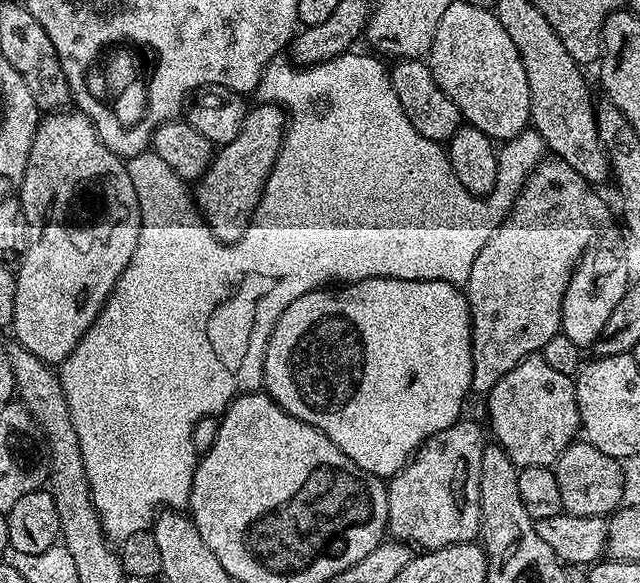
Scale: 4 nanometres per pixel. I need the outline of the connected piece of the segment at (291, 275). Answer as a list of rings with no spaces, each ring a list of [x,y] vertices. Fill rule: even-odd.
[[[346,52],[314,66],[300,67],[289,60],[286,62],[274,60],[266,66],[261,83],[257,85],[255,91],[256,101],[272,102],[273,105],[288,111],[289,115],[285,127],[285,139],[281,142],[281,151],[271,168],[271,176],[267,180],[263,196],[253,212],[249,226],[237,242],[220,242],[216,238],[202,218],[200,210],[197,209],[190,187],[189,190],[185,187],[188,186],[186,179],[171,172],[171,168],[167,168],[163,160],[156,157],[151,160],[148,153],[137,154],[128,159],[131,184],[135,184],[135,196],[139,200],[141,213],[139,244],[135,244],[135,252],[131,252],[131,260],[127,268],[123,268],[99,316],[59,366],[63,396],[71,412],[71,424],[75,424],[75,436],[79,438],[79,452],[83,456],[83,468],[87,472],[91,500],[110,543],[119,544],[127,540],[127,536],[135,536],[135,532],[150,529],[154,518],[166,508],[188,507],[193,487],[193,472],[197,469],[199,461],[199,455],[191,444],[195,424],[199,424],[199,420],[204,418],[220,415],[239,395],[251,394],[262,389],[265,381],[263,376],[265,349],[279,316],[283,316],[283,308],[287,308],[291,300],[299,300],[299,296],[328,287],[330,284],[348,284],[368,278],[443,280],[452,286],[464,287],[467,276],[471,276],[471,264],[475,264],[475,256],[479,256],[483,244],[487,244],[487,240],[491,240],[493,233],[500,228],[525,187],[530,167],[525,166],[526,139],[520,137],[510,138],[502,145],[505,147],[500,147],[498,180],[490,194],[481,197],[472,195],[463,188],[455,176],[446,147],[442,143],[427,140],[427,136],[419,136],[419,132],[415,132],[415,124],[407,120],[403,104],[399,104],[399,96],[395,96],[395,88],[389,79],[389,70],[384,66],[386,63],[372,53],[369,53],[370,55],[353,53]]]

